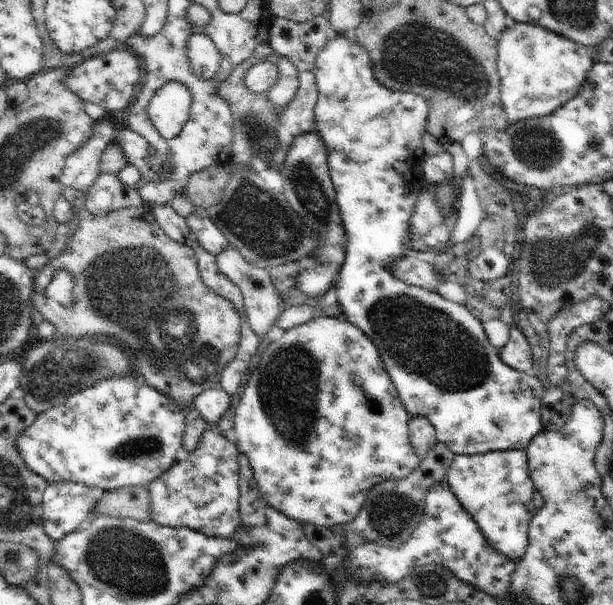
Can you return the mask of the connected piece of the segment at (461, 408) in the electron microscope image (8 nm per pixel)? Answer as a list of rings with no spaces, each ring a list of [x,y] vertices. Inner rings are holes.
[[[333,34],[333,37],[330,37],[329,43],[317,56],[316,66],[318,102],[314,109],[315,130],[321,134],[328,149],[328,166],[330,169],[330,178],[332,179],[333,187],[335,187],[335,201],[340,209],[340,216],[348,239],[343,272],[332,291],[334,294],[333,300],[336,300],[340,305],[345,320],[361,329],[375,344],[375,347],[377,347],[381,357],[384,359],[385,369],[389,373],[391,381],[397,390],[397,395],[399,395],[406,410],[413,418],[426,417],[436,431],[436,440],[438,442],[446,445],[456,456],[460,456],[461,454],[474,456],[475,454],[504,452],[505,450],[525,450],[529,443],[532,442],[532,439],[543,429],[540,401],[545,393],[545,384],[538,376],[531,376],[530,373],[517,371],[503,363],[503,360],[500,358],[500,352],[496,347],[491,345],[481,320],[477,315],[473,315],[471,308],[468,308],[463,303],[459,304],[447,300],[439,292],[409,285],[397,279],[390,272],[390,265],[410,252],[410,248],[408,247],[408,221],[410,220],[410,215],[413,213],[421,190],[427,184],[423,173],[421,173],[420,161],[425,157],[422,137],[426,132],[428,113],[430,112],[429,102],[419,94],[390,90],[388,87],[382,86],[374,76],[373,64],[366,49],[355,44],[353,39],[349,41],[347,35],[337,36]]]

